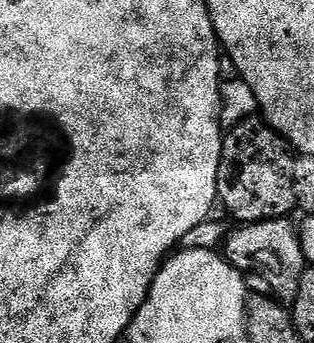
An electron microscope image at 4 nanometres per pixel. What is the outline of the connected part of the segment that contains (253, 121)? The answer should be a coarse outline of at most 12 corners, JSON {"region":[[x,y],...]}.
{"region":[[263,117],[223,135],[216,197],[237,223],[297,209],[294,151]]}

